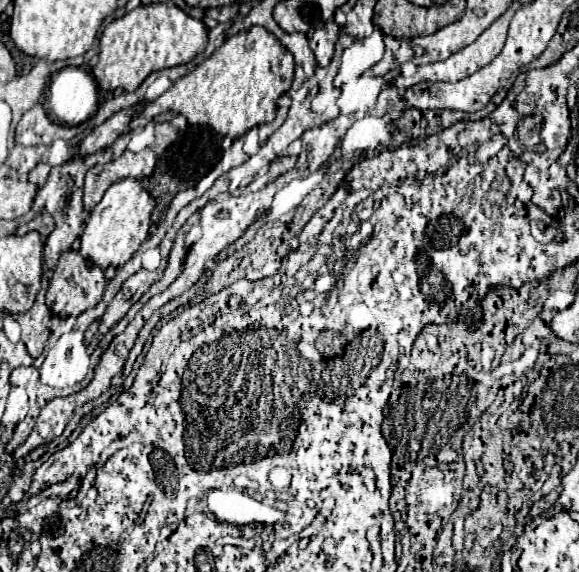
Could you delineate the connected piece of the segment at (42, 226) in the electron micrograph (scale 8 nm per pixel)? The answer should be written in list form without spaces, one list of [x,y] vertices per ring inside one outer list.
[[[36,214],[34,220],[28,222],[28,224],[24,224],[24,226],[20,226],[20,228],[16,230],[16,234],[18,234],[18,236],[24,236],[24,234],[36,230],[36,232],[40,232],[42,238],[46,238],[46,236],[52,232],[52,228],[54,228],[54,220],[52,220],[48,214]]]

